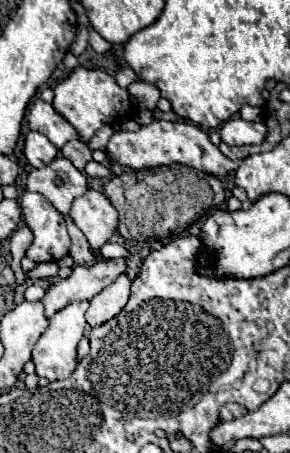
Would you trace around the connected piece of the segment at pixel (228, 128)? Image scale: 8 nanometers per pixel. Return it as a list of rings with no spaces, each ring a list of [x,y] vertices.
[[[234,116],[220,126],[220,136],[230,146],[260,144],[266,138],[266,126],[262,122],[246,122],[240,116]]]

